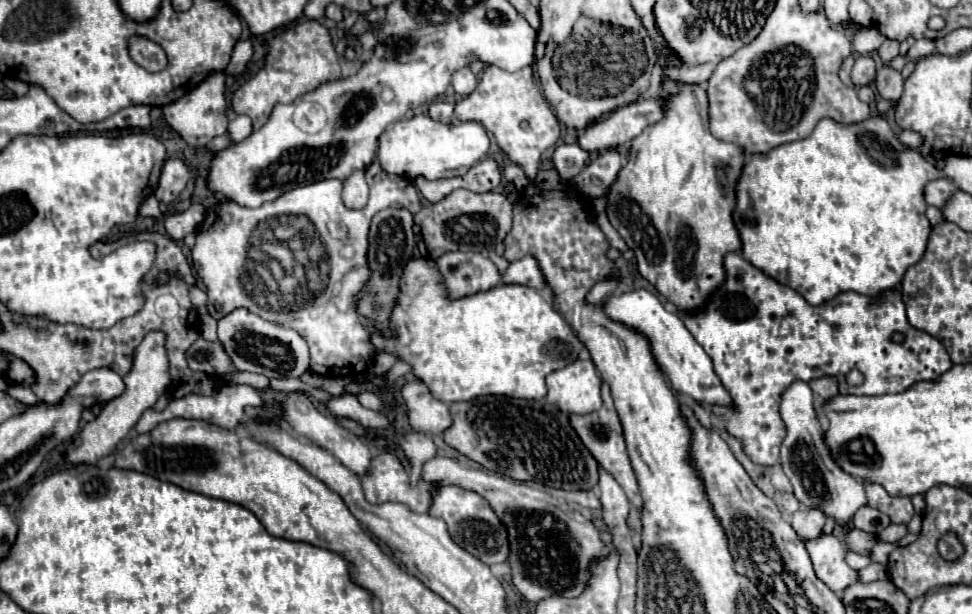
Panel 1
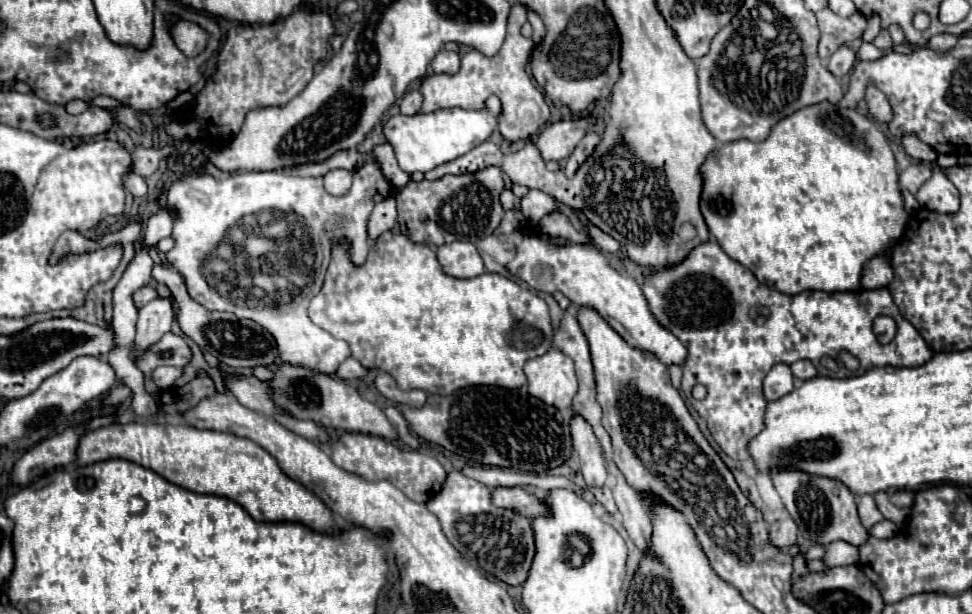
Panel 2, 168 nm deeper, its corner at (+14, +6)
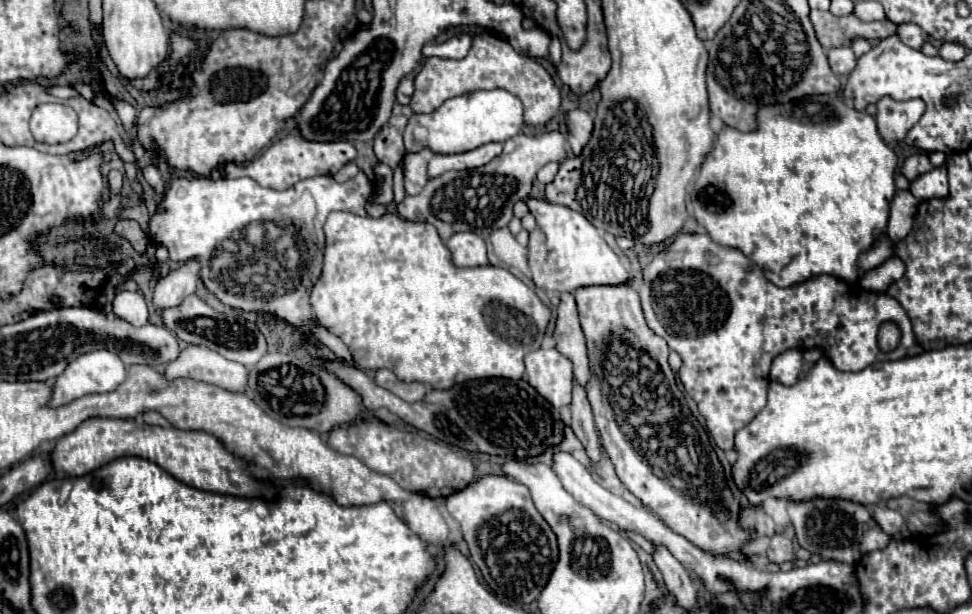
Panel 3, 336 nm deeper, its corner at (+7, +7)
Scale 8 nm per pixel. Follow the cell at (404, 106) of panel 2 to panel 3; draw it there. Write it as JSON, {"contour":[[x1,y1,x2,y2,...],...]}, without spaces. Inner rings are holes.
{"contour":[[403,77,399,87,397,87,397,91,395,91,395,95,397,95,397,103,409,105,409,99,413,95,413,81,409,77]]}

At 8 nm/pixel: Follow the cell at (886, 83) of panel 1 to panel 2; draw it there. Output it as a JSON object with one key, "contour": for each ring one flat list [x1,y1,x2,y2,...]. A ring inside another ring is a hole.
{"contour":[[868,84,866,88,866,102,868,102,868,110,870,114,880,120,880,122,890,122,892,118,892,108,884,96,882,90,878,90,874,84]]}

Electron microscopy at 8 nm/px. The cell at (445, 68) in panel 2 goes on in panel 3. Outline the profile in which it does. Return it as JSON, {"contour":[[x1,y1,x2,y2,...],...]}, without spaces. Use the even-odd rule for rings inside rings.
{"contour":[[467,33,455,35,445,43,427,43,421,53,423,57,443,57,443,59,463,59,471,47,471,37]]}

